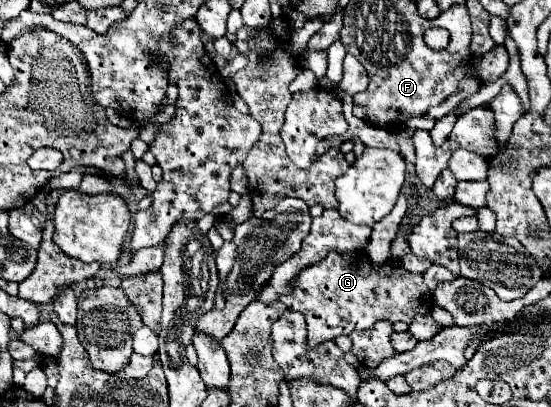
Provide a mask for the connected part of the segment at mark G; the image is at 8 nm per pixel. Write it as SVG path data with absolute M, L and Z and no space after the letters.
M332 251L326 259L302 269L294 279L292 279L292 291L288 295L278 297L288 309L294 309L304 315L306 325L308 325L308 345L320 345L324 341L336 339L338 335L350 335L352 331L366 330L370 328L378 319L386 321L404 321L410 323L414 315L418 313L430 313L434 307L434 297L430 289L426 287L424 279L420 273L410 273L398 259L388 259L384 265L374 267L366 251L354 251L354 253L336 253Z

